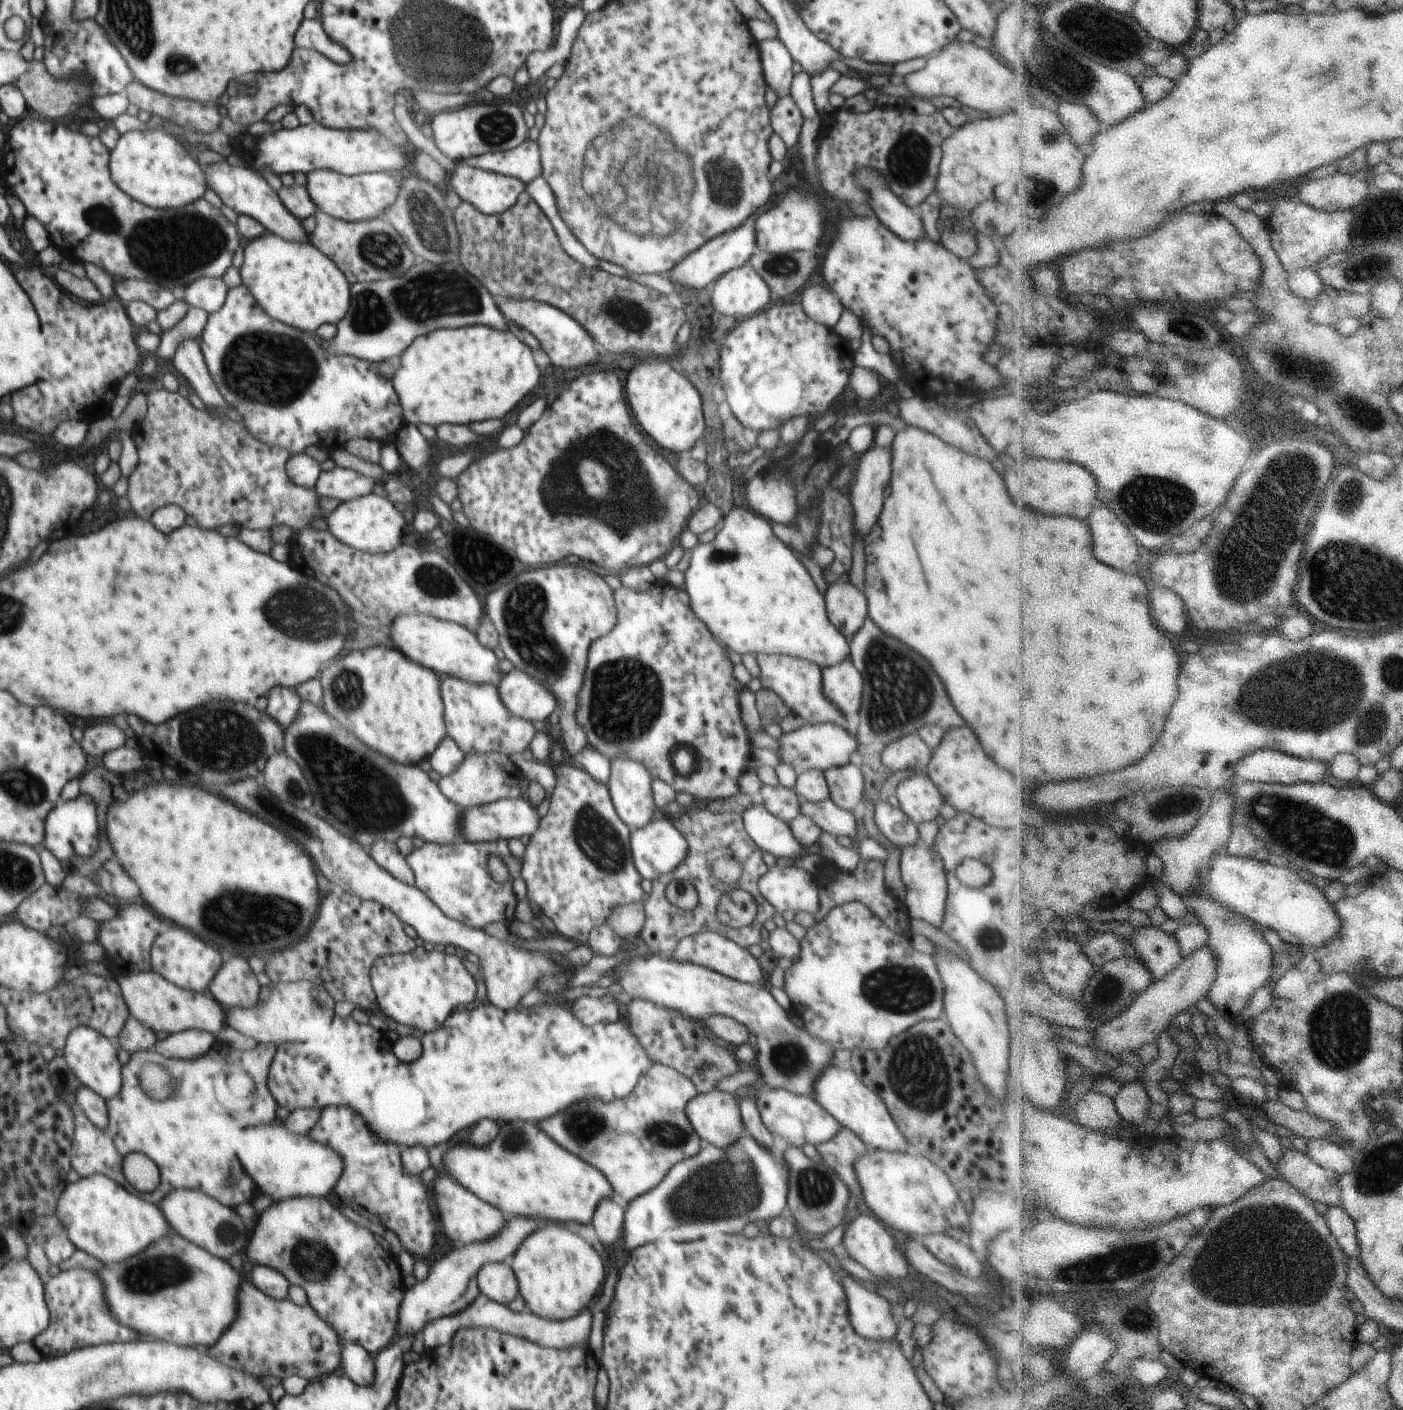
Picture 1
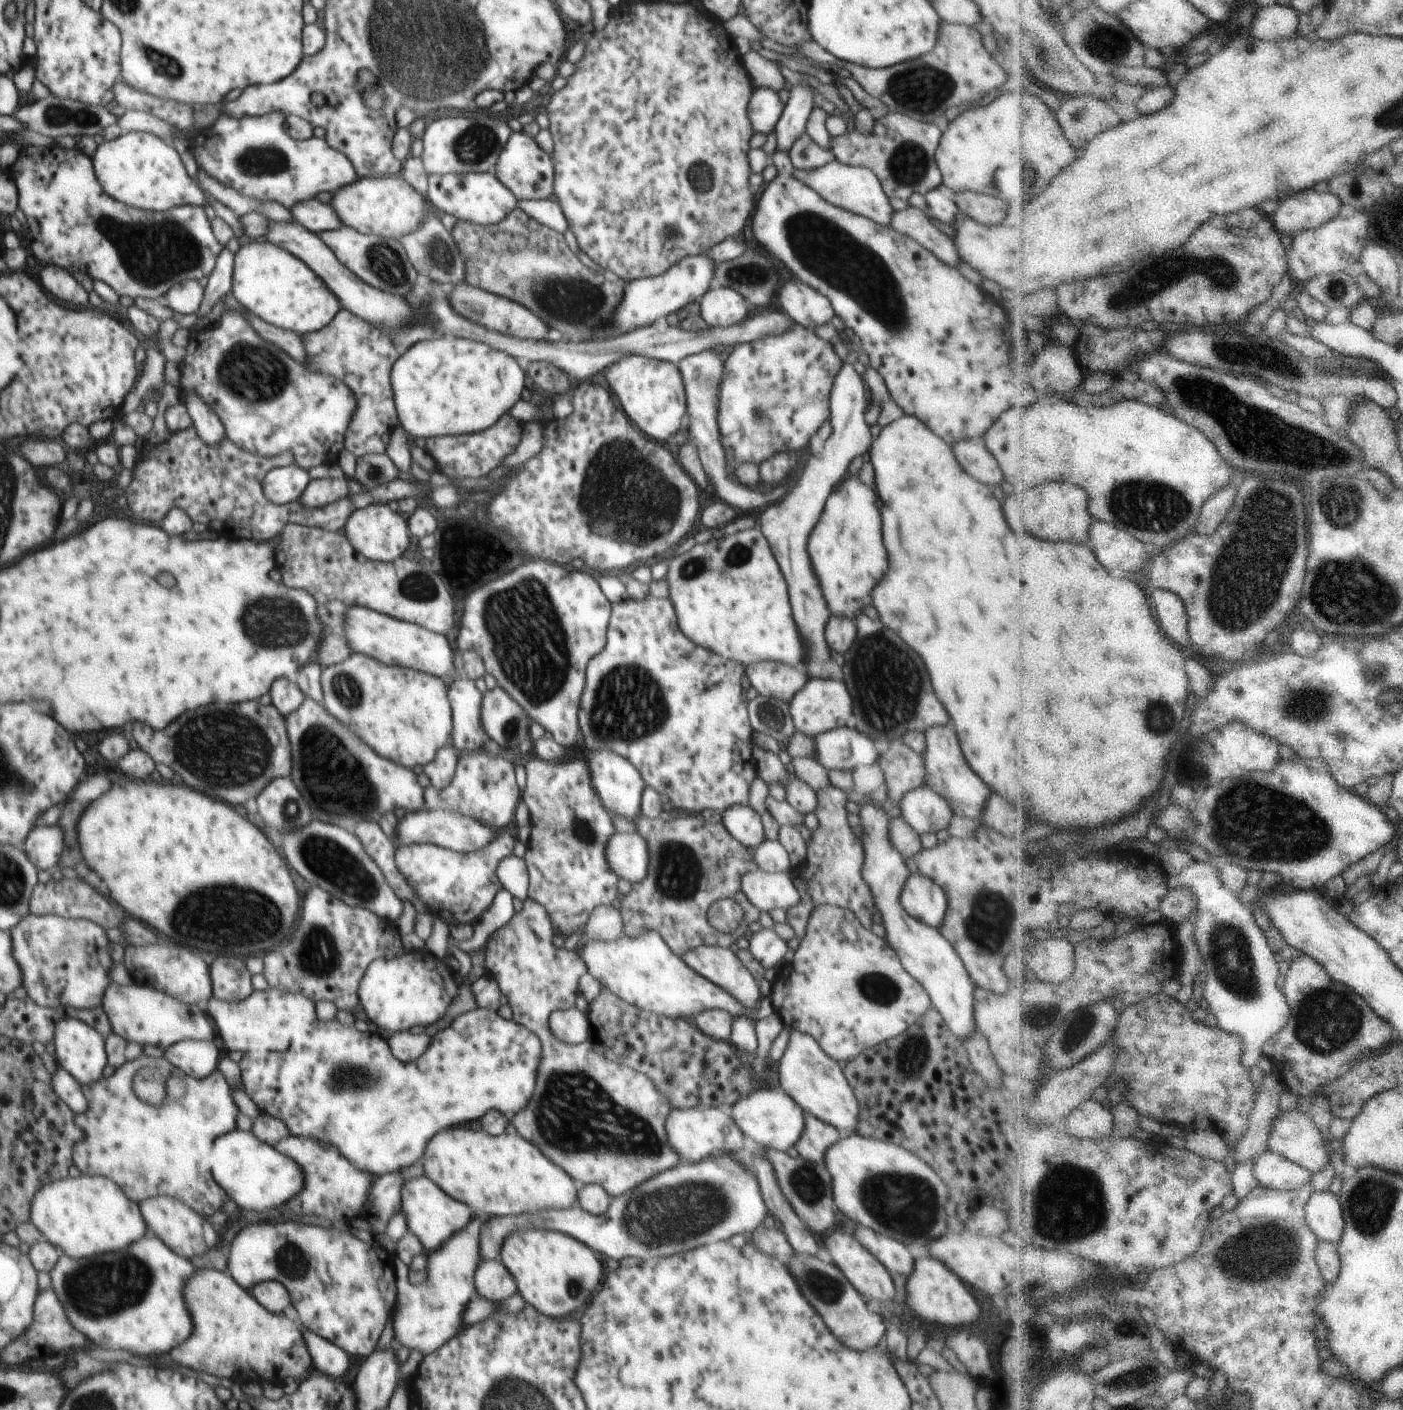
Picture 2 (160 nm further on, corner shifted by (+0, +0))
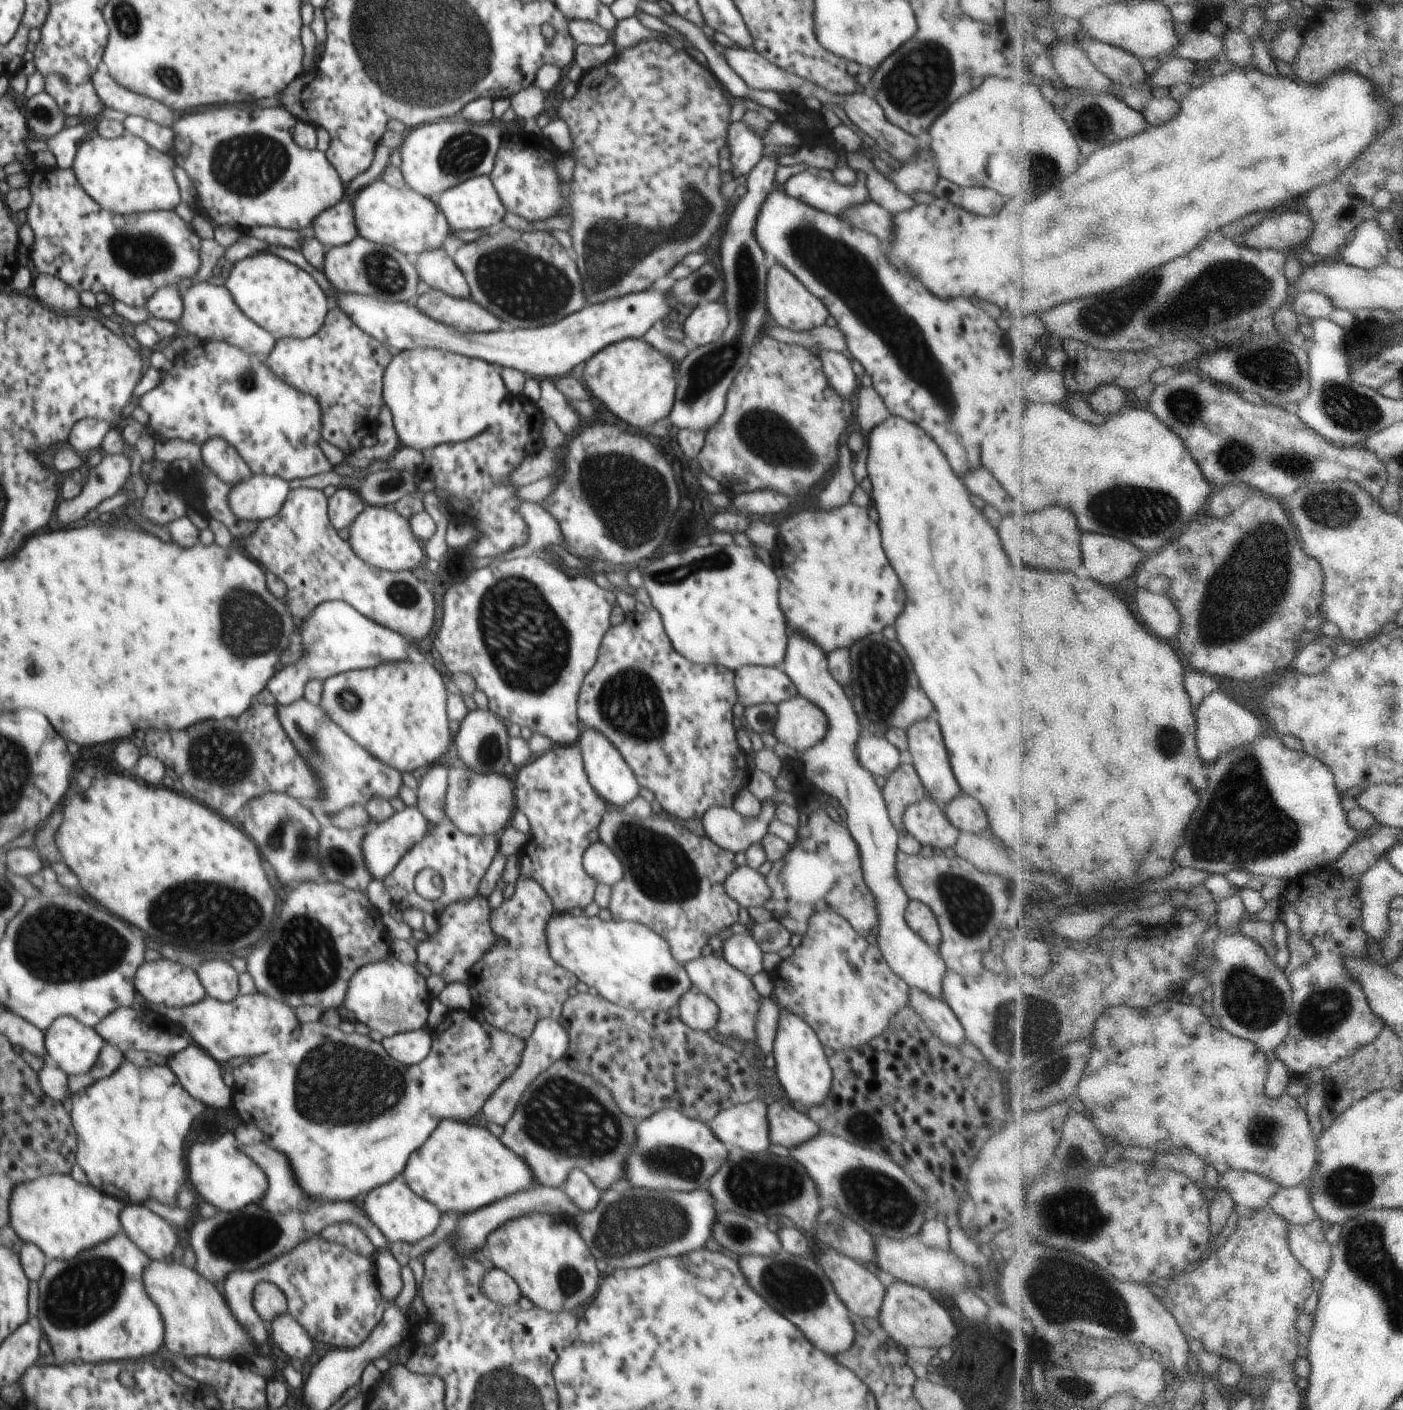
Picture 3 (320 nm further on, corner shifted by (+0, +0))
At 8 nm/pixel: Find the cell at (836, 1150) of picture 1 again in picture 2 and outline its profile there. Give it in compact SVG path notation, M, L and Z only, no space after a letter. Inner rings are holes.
M806 1114L804 1117L805 1131L794 1143L794 1148L804 1160L813 1163L822 1163L824 1152L838 1139L838 1132L826 1121Z

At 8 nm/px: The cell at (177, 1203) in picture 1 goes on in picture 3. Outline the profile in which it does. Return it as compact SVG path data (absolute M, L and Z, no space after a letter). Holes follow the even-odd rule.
M126 1204L119 1212L121 1230L155 1261L168 1260L176 1244L172 1225L140 1204Z

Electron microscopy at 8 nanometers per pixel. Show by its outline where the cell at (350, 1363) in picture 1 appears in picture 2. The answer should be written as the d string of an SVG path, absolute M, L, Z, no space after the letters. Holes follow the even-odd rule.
M304 1332L304 1338L306 1338L304 1342L308 1344L306 1346L308 1354L314 1360L312 1366L316 1370L320 1370L322 1374L334 1376L334 1378L338 1378L338 1376L348 1372L350 1356L344 1350L336 1348L332 1342L326 1342L324 1338L320 1338L320 1336L312 1334L312 1332Z

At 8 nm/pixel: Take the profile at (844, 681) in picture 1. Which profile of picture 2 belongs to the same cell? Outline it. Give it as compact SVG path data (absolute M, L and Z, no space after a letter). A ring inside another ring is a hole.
M810 679L789 702L789 712L794 724L795 732L806 737L816 737L820 733L846 727L846 720L852 714L853 704L845 682L837 679L820 681Z

